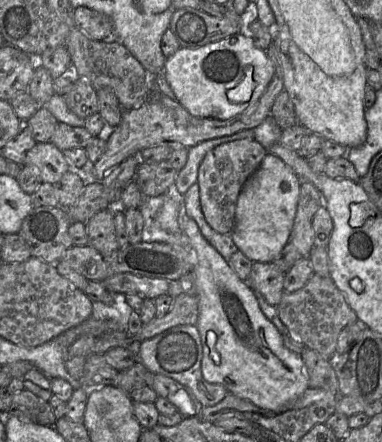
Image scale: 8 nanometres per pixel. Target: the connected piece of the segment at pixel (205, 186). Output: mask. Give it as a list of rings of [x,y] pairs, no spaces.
[[[244,138],[220,144],[204,156],[198,169],[196,183],[199,185],[202,212],[213,230],[220,234],[231,234],[240,192],[267,153],[256,140]]]

